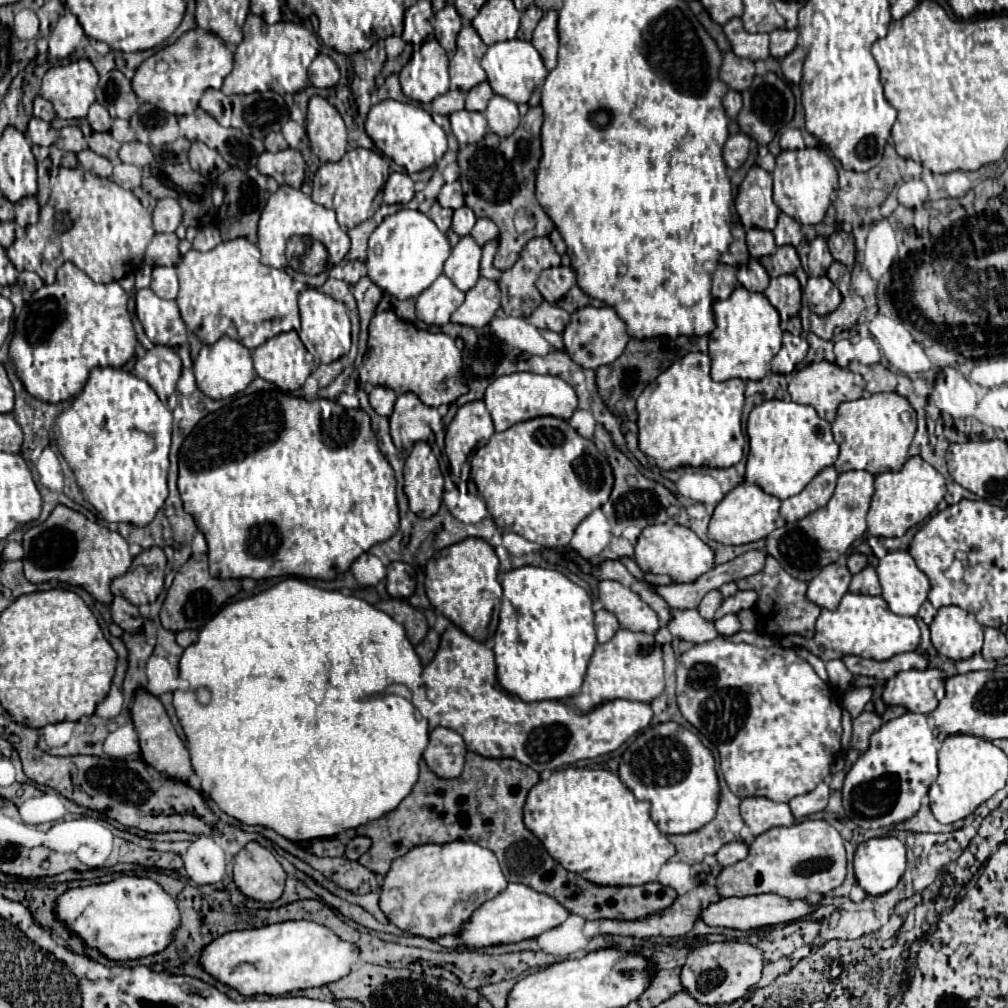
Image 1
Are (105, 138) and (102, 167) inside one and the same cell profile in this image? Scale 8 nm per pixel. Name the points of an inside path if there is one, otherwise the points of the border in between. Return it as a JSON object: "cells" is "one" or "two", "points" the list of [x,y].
{"cells":"two","points":[[88,147],[91,150],[93,150],[93,152],[99,154],[99,156],[104,156],[105,158],[108,158],[112,163]]}

